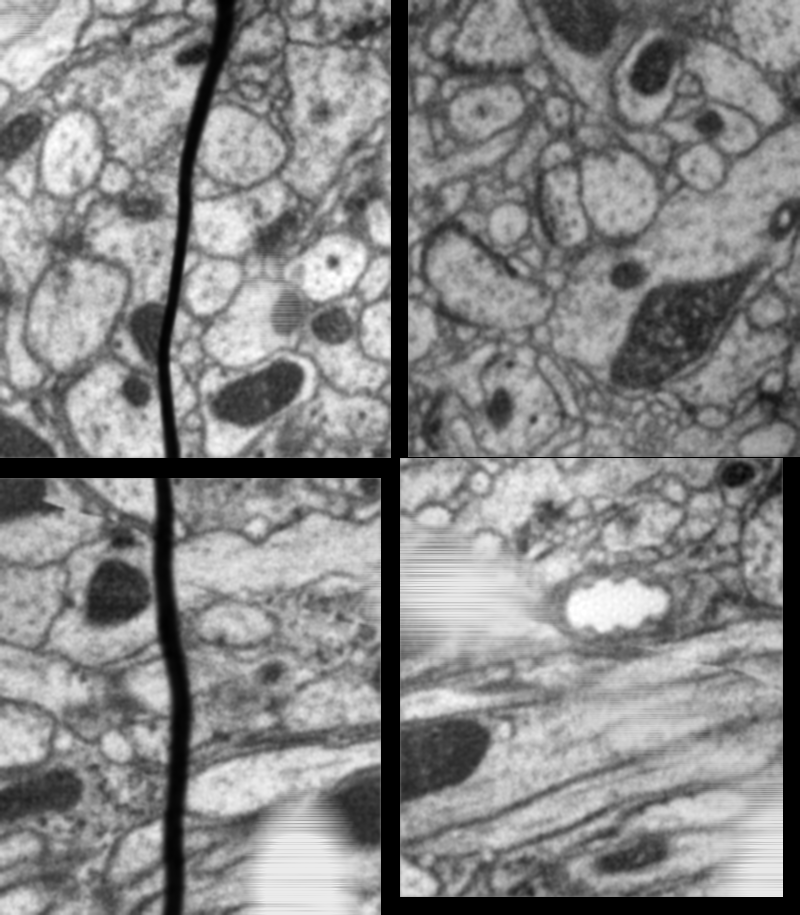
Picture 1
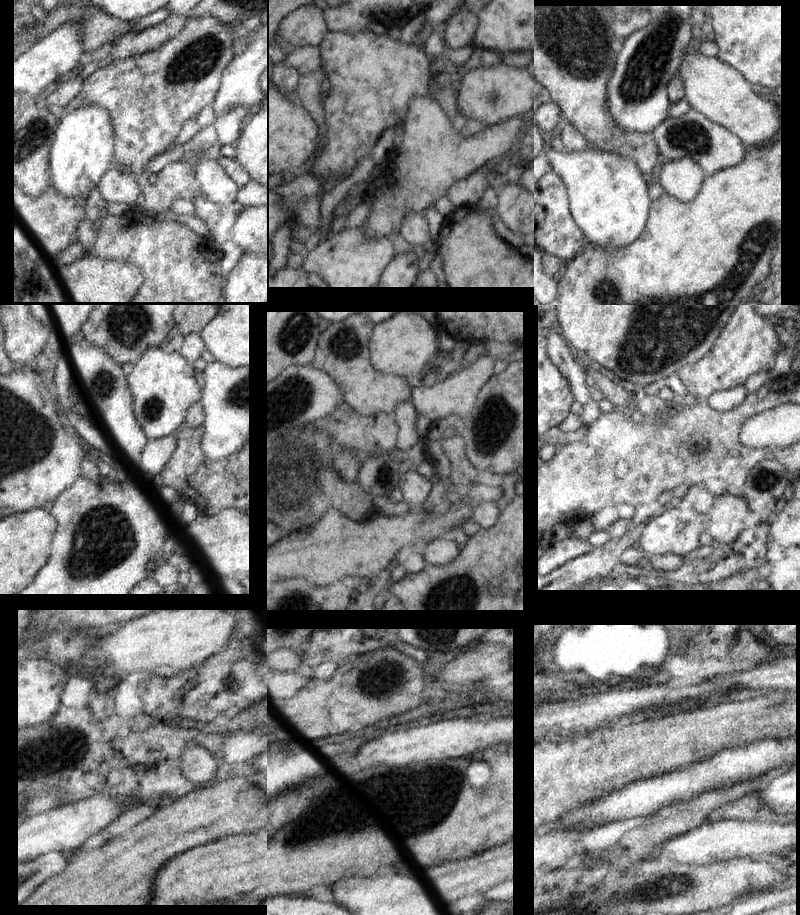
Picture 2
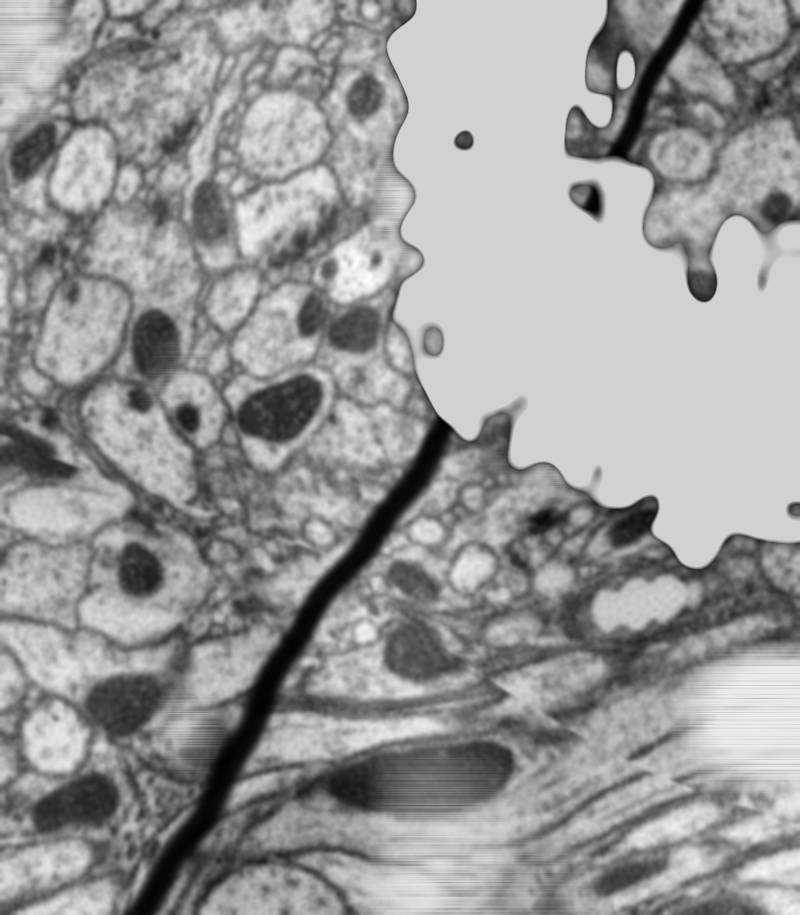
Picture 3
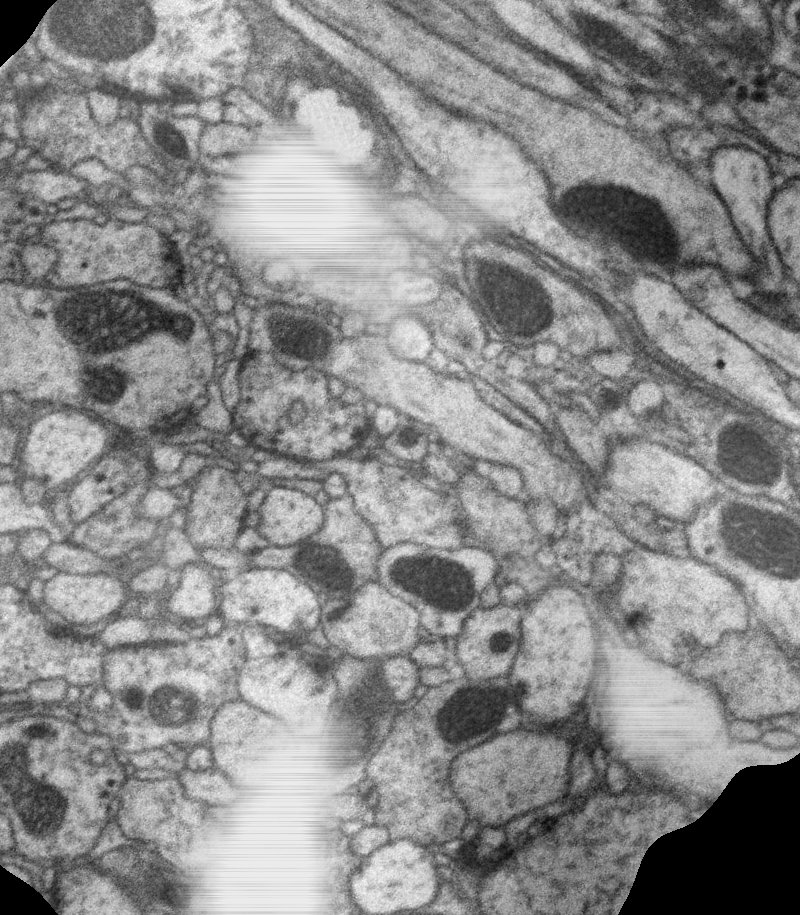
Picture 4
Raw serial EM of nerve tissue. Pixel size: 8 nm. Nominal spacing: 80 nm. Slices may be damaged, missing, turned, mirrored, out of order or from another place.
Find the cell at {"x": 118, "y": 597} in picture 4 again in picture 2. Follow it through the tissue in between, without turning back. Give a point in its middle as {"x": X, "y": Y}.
{"x": 491, "y": 95}

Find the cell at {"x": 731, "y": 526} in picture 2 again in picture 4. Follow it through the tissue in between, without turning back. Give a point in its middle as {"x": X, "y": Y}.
{"x": 222, "y": 140}

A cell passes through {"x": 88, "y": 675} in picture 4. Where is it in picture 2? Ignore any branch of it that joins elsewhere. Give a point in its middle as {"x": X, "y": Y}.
{"x": 512, "y": 23}

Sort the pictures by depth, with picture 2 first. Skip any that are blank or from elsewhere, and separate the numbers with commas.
2, 1, 3, 4

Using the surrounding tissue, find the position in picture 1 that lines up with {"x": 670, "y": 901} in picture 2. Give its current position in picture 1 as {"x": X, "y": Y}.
{"x": 672, "y": 864}

